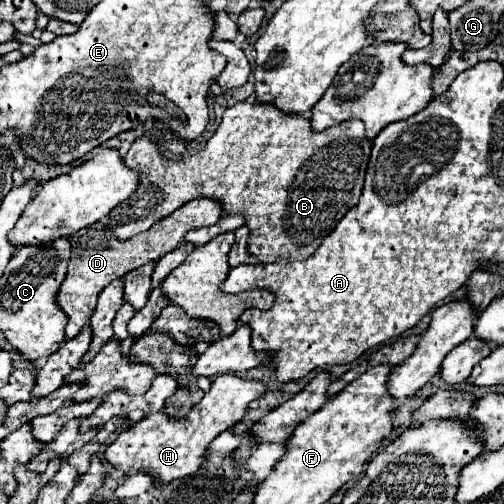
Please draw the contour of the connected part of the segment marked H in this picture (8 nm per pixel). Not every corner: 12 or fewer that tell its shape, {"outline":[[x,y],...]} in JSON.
{"outline":[[217,375],[187,417],[143,417],[107,447],[123,473],[169,483],[205,463],[209,443],[265,395]]}

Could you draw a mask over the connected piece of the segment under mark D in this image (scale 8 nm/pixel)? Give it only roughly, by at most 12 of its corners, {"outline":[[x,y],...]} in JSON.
{"outline":[[197,197],[127,241],[107,223],[71,237],[57,295],[67,339],[89,323],[99,293],[157,261],[189,229],[215,225],[221,201]]}

